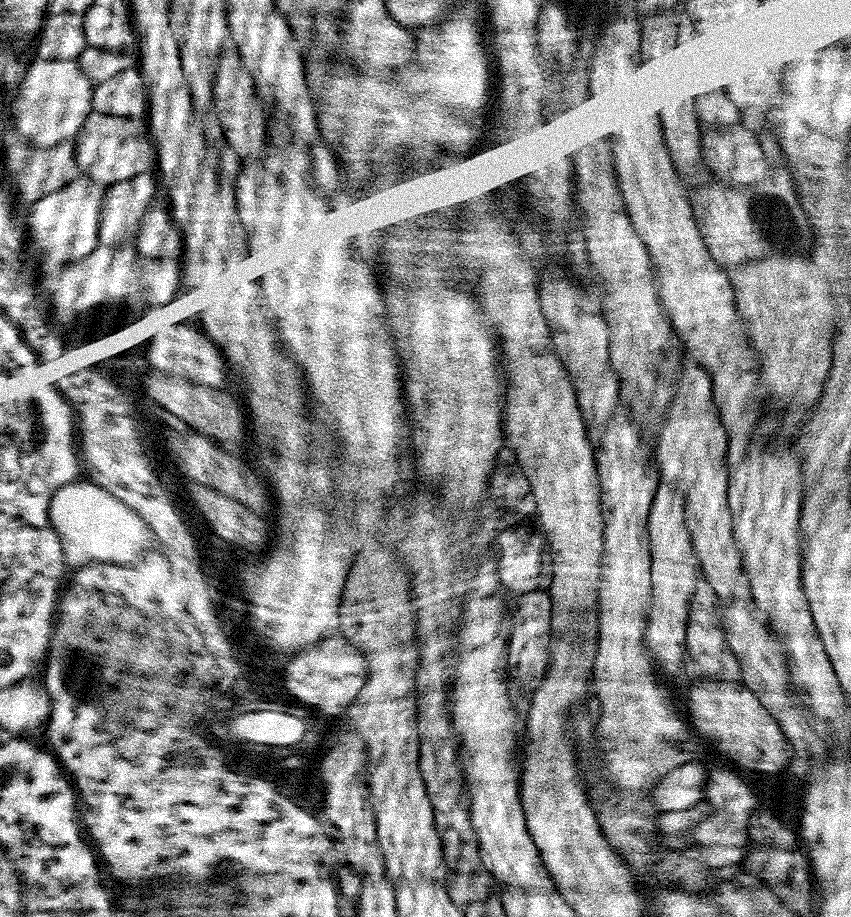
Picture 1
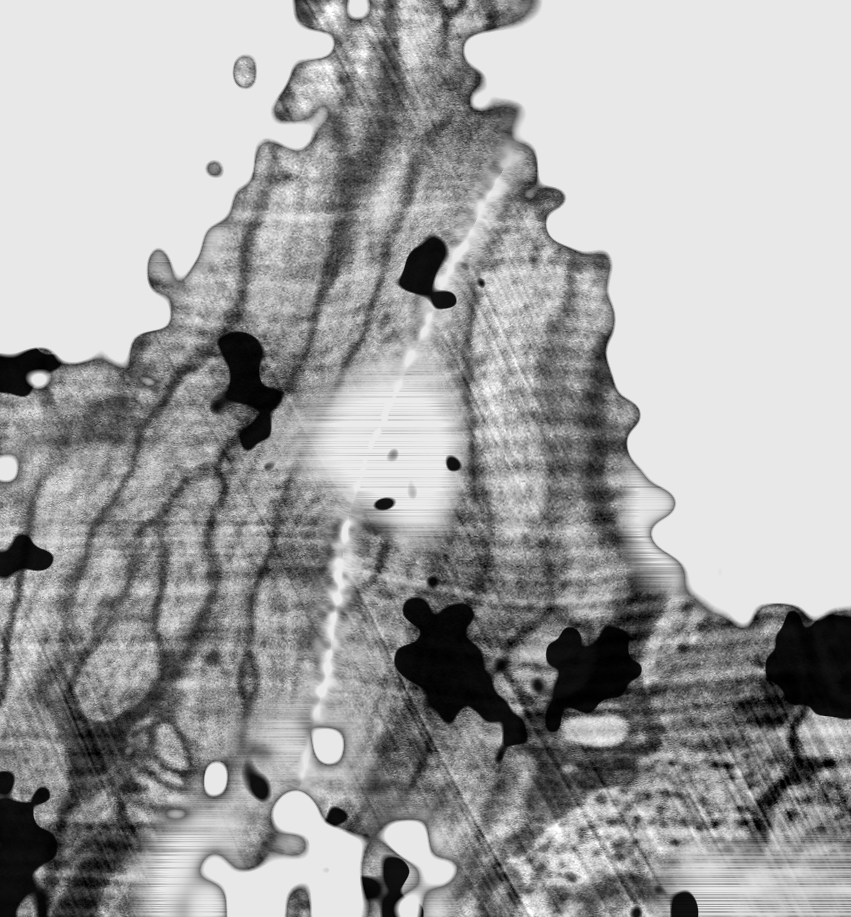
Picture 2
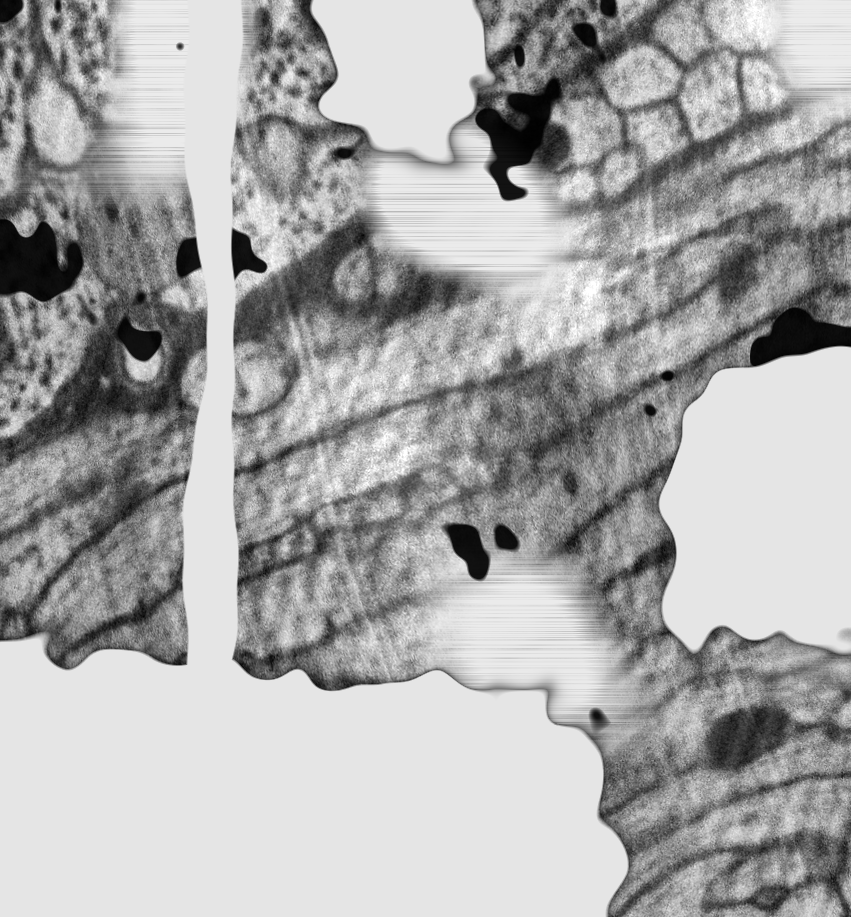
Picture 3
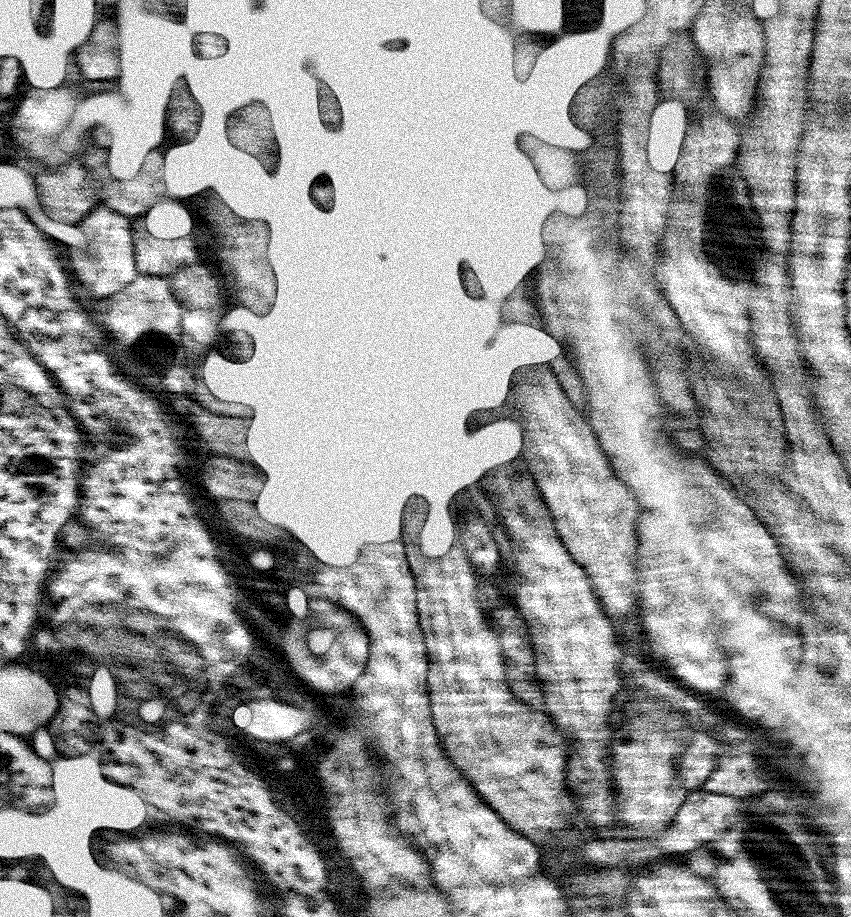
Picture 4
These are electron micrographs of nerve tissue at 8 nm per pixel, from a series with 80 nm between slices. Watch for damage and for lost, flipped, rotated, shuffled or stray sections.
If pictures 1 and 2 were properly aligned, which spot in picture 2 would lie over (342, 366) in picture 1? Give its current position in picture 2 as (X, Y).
(510, 334)

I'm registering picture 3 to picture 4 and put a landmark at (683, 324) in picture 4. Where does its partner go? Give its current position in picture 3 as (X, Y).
(645, 722)

